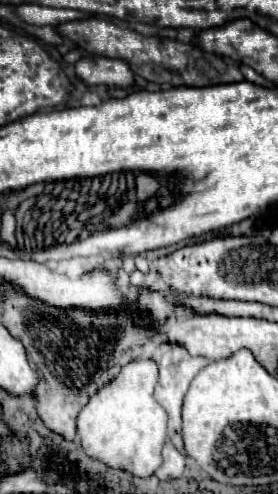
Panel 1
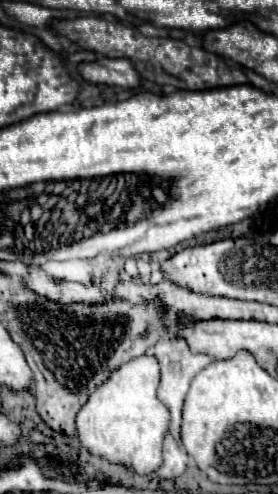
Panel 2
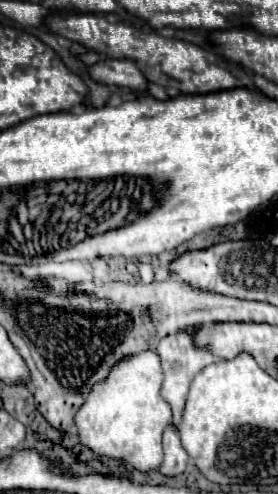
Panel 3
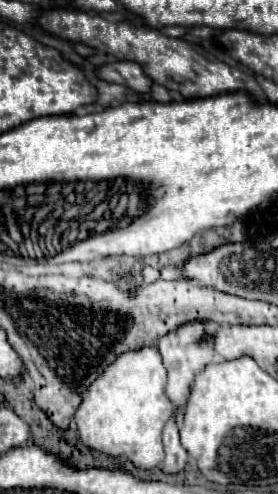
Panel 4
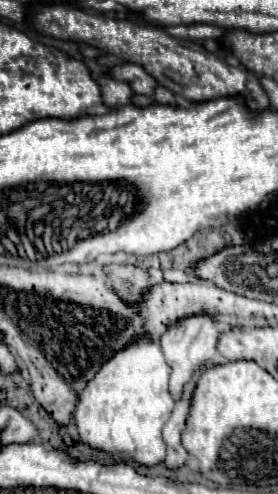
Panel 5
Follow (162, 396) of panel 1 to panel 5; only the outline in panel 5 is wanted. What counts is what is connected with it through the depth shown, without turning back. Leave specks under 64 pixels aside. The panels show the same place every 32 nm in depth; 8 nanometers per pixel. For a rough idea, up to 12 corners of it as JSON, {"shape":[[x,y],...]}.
{"shape":[[196,314],[160,338],[170,366],[170,392],[184,384],[216,352],[220,326]]}

